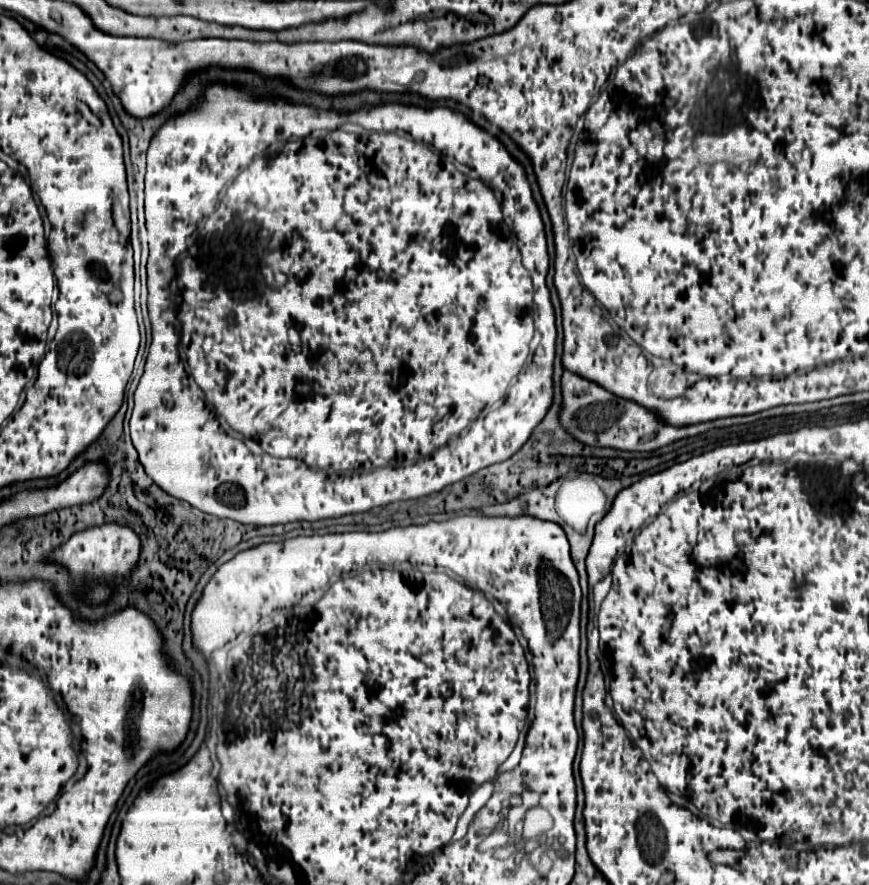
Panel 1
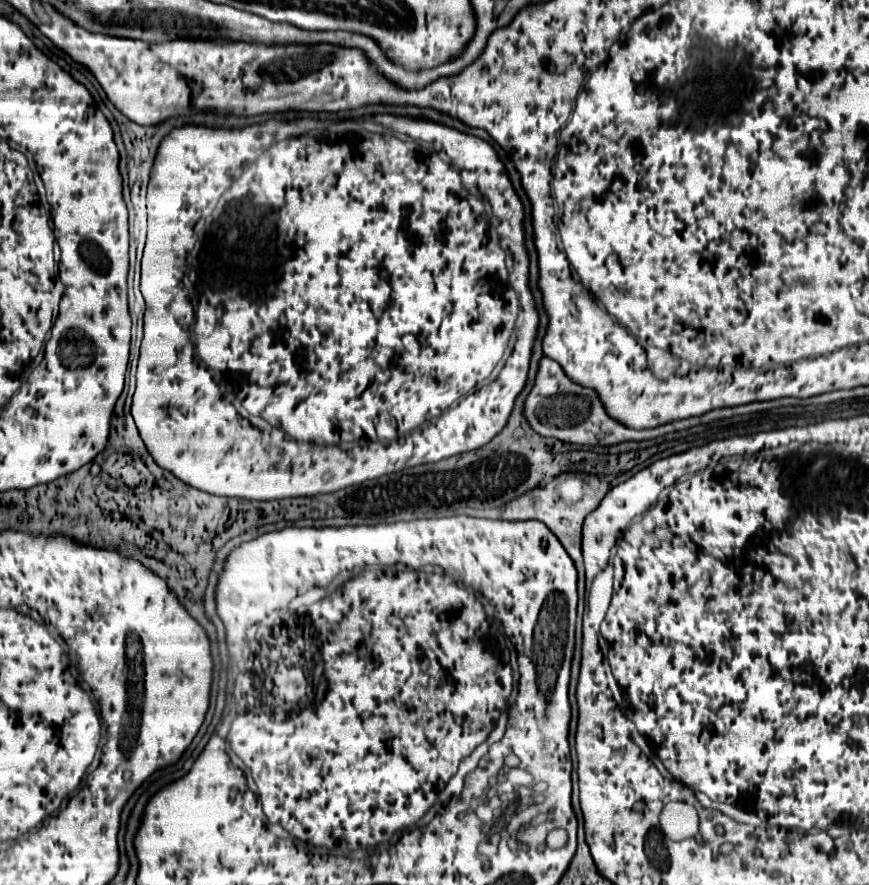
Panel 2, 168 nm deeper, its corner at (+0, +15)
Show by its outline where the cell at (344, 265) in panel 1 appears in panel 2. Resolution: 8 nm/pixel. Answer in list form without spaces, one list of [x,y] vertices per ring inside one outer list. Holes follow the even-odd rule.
[[[383,114],[383,116],[375,116],[375,118],[377,118],[377,122],[379,122],[379,124],[381,124],[381,126],[397,126],[397,132],[405,132],[405,134],[409,134],[409,136],[411,136],[411,138],[415,138],[415,140],[423,140],[423,142],[427,142],[427,144],[431,144],[431,146],[433,146],[433,150],[441,150],[441,152],[443,152],[443,154],[445,154],[445,156],[447,156],[447,160],[449,160],[449,164],[447,164],[447,162],[443,162],[443,160],[441,160],[441,158],[439,158],[439,156],[437,156],[437,152],[435,152],[435,154],[433,154],[433,150],[431,150],[431,148],[421,148],[421,146],[419,146],[419,144],[415,144],[415,142],[403,142],[403,140],[399,140],[399,138],[395,138],[395,136],[393,136],[393,134],[389,134],[389,132],[385,132],[385,134],[369,134],[369,132],[363,132],[363,130],[355,130],[355,132],[351,132],[351,130],[349,130],[349,132],[341,132],[341,134],[339,134],[339,124],[337,124],[337,122],[321,122],[321,120],[295,120],[295,122],[281,122],[281,120],[269,120],[269,122],[265,122],[265,124],[261,124],[261,126],[247,126],[247,128],[241,128],[241,130],[211,130],[211,128],[201,128],[201,126],[185,126],[185,128],[175,128],[175,130],[173,130],[173,132],[171,132],[171,134],[169,134],[169,136],[167,136],[167,138],[165,138],[165,140],[163,140],[163,144],[161,144],[161,146],[159,146],[159,152],[157,152],[157,158],[155,158],[155,164],[153,164],[153,172],[151,172],[151,182],[149,182],[149,192],[147,192],[147,212],[149,212],[149,228],[147,228],[147,242],[145,242],[145,250],[143,250],[143,260],[141,260],[141,282],[139,282],[139,286],[141,286],[141,294],[143,294],[143,298],[145,298],[145,334],[143,334],[143,340],[141,340],[141,356],[139,356],[139,364],[137,364],[137,390],[135,390],[135,396],[133,396],[133,399],[132,399],[132,405],[131,405],[131,416],[132,416],[132,417],[133,417],[133,420],[135,420],[135,424],[137,424],[137,428],[139,428],[139,434],[141,434],[141,438],[143,438],[143,442],[145,442],[145,446],[147,446],[147,450],[149,450],[149,454],[151,454],[151,456],[153,456],[153,460],[155,460],[155,462],[157,462],[157,464],[159,464],[159,466],[161,466],[161,468],[165,468],[165,470],[169,470],[169,472],[173,472],[173,474],[175,474],[175,476],[177,476],[177,478],[179,478],[179,480],[183,480],[183,482],[185,482],[185,484],[189,484],[189,486],[195,486],[195,488],[199,488],[199,490],[203,490],[203,492],[209,492],[209,494],[217,494],[217,496],[237,496],[237,498],[245,498],[245,500],[279,500],[279,498],[293,498],[293,496],[315,496],[315,494],[321,494],[321,492],[335,492],[335,490],[341,490],[341,488],[347,488],[347,486],[351,486],[351,484],[361,484],[361,482],[365,482],[365,480],[373,480],[373,478],[379,478],[379,476],[385,476],[385,474],[391,474],[391,472],[399,472],[399,470],[403,470],[403,468],[407,468],[407,466],[417,466],[417,464],[427,464],[427,462],[439,462],[439,460],[443,460],[443,458],[449,458],[449,456],[455,456],[455,454],[463,454],[463,452],[469,452],[469,450],[477,450],[477,448],[481,448],[481,446],[483,446],[483,444],[487,444],[487,442],[489,442],[489,440],[491,440],[491,438],[493,438],[493,436],[495,436],[495,434],[497,434],[497,432],[501,432],[501,430],[503,430],[503,426],[505,426],[505,420],[507,420],[507,418],[509,418],[509,414],[511,414],[511,408],[513,408],[513,402],[515,402],[515,398],[517,398],[517,394],[519,394],[519,392],[521,392],[521,390],[523,390],[523,386],[525,386],[525,380],[527,380],[527,368],[529,368],[529,358],[531,358],[531,346],[533,346],[533,340],[535,340],[535,334],[537,334],[537,326],[539,326],[539,316],[537,316],[537,310],[535,310],[535,306],[533,306],[533,296],[531,296],[531,290],[529,290],[529,284],[527,284],[527,274],[529,274],[529,272],[527,272],[527,270],[529,270],[529,256],[528,256],[528,252],[525,252],[525,250],[523,250],[523,252],[521,252],[521,244],[523,244],[523,224],[521,224],[521,222],[523,222],[523,204],[521,204],[521,200],[519,200],[519,198],[517,198],[517,194],[515,194],[515,190],[513,190],[513,186],[511,186],[511,182],[509,182],[509,176],[507,176],[507,172],[505,172],[505,166],[503,166],[503,162],[501,162],[501,160],[499,160],[499,156],[497,156],[497,152],[495,152],[495,150],[493,150],[493,148],[491,148],[491,146],[489,146],[489,144],[487,144],[487,142],[483,142],[483,140],[481,140],[481,138],[475,138],[475,136],[467,136],[467,134],[461,134],[461,132],[455,132],[455,130],[451,130],[451,128],[445,128],[445,126],[439,126],[439,124],[433,124],[433,122],[427,122],[427,120],[413,120],[413,118],[397,118],[397,116],[389,116],[389,114]],[[313,130],[317,130],[317,132],[319,132],[319,130],[325,130],[325,142],[329,142],[329,146],[321,146],[321,142],[323,142],[323,140],[319,140],[319,136],[313,136],[313,134],[311,134],[311,132],[313,132]],[[431,158],[433,158],[433,160],[431,160]],[[453,164],[455,164],[455,166],[453,166]],[[459,168],[461,168],[461,172],[463,172],[463,170],[465,170],[465,172],[473,172],[473,174],[475,174],[475,178],[473,178],[473,180],[475,180],[475,186],[477,186],[477,190],[479,190],[479,192],[483,192],[483,198],[485,198],[485,200],[487,200],[487,202],[489,202],[489,204],[490,204],[490,205],[491,205],[491,207],[492,207],[492,212],[493,212],[493,215],[494,215],[494,216],[498,216],[498,217],[497,217],[497,218],[500,218],[500,224],[499,224],[499,230],[500,230],[500,232],[499,232],[499,234],[498,234],[498,235],[499,235],[499,240],[497,240],[497,234],[495,234],[495,232],[493,232],[493,230],[491,230],[491,228],[489,228],[489,222],[485,222],[485,224],[483,224],[483,226],[479,226],[479,222],[481,222],[481,216],[483,216],[483,212],[485,212],[485,204],[483,204],[483,200],[481,200],[481,198],[475,198],[475,196],[471,196],[471,194],[469,194],[469,192],[467,192],[467,190],[463,190],[463,186],[461,186],[461,172],[459,172]],[[233,180],[235,180],[235,182],[233,182]],[[231,184],[233,184],[233,186],[231,186]],[[227,186],[231,186],[231,188],[229,188],[229,190],[227,190]],[[223,192],[225,192],[225,194],[223,194]],[[221,194],[223,194],[223,196],[221,196]],[[209,202],[211,202],[211,206],[207,206],[207,204],[209,204]],[[205,206],[207,206],[207,208],[205,208]],[[203,208],[205,208],[205,210],[207,210],[207,216],[209,216],[209,218],[207,218],[207,220],[203,220],[203,230],[201,230],[201,232],[199,232],[199,240],[197,240],[197,246],[195,246],[195,252],[193,252],[193,254],[191,254],[191,258],[193,258],[193,270],[195,270],[195,290],[191,290],[191,298],[189,298],[189,292],[187,292],[187,290],[185,290],[185,286],[183,286],[183,276],[185,276],[185,274],[183,274],[183,268],[185,268],[185,260],[187,260],[187,254],[189,254],[189,244],[193,244],[193,228],[195,228],[195,224],[197,224],[197,220],[199,220],[199,218],[201,218],[201,214],[203,214]],[[511,244],[519,244],[519,246],[517,246],[517,248],[513,248],[513,246],[511,246]],[[499,246],[500,246],[500,247],[501,247],[501,248],[502,248],[502,249],[503,249],[503,250],[505,250],[505,251],[507,251],[507,248],[508,248],[508,250],[509,250],[509,256],[508,256],[508,271],[509,271],[509,279],[508,279],[508,282],[507,282],[507,268],[505,268],[505,252],[503,252],[503,250],[501,250],[501,248],[499,248]],[[510,252],[511,252],[511,256],[510,256]],[[233,268],[235,268],[235,270],[233,270]],[[513,288],[515,288],[515,290],[513,290]],[[515,292],[519,292],[519,298],[517,298],[517,294],[515,294]],[[221,296],[223,296],[223,302],[221,302]],[[225,296],[237,296],[237,304],[235,304],[235,298],[233,298],[233,300],[225,300]],[[205,300],[217,300],[217,302],[221,302],[221,310],[219,310],[219,308],[195,308],[195,310],[197,310],[197,312],[193,312],[193,306],[197,306],[197,304],[199,304],[199,302],[205,302]],[[519,300],[523,300],[523,312],[519,312]],[[191,302],[193,302],[193,306],[191,306]],[[227,302],[233,302],[233,304],[235,304],[235,306],[229,306],[229,304],[227,304]],[[191,330],[193,330],[193,332],[195,332],[195,336],[197,336],[197,344],[195,344],[195,352],[197,352],[197,356],[199,356],[199,358],[201,358],[201,360],[203,360],[203,362],[205,362],[205,364],[207,364],[207,370],[197,370],[197,368],[193,368],[193,367],[191,367],[191,366],[193,366],[193,363],[196,363],[196,361],[197,361],[197,360],[195,360],[195,352],[194,352],[194,343],[195,343],[195,341],[194,341],[194,339],[193,339],[193,338],[192,338],[192,337],[191,337],[191,335],[190,335],[190,334],[191,334]],[[505,346],[506,346],[506,350],[505,350]],[[503,352],[504,352],[504,357],[503,357],[503,368],[501,368],[501,370],[500,370],[500,372],[499,372],[499,374],[498,374],[498,375],[497,375],[497,376],[496,376],[496,377],[495,377],[495,378],[491,378],[491,379],[489,379],[489,380],[487,380],[487,378],[489,378],[489,374],[491,374],[491,372],[493,372],[493,368],[495,368],[495,366],[497,366],[497,362],[499,362],[499,360],[501,360],[501,356],[503,356]],[[211,370],[215,370],[215,372],[219,372],[219,374],[221,374],[221,376],[223,376],[223,378],[221,378],[221,380],[223,380],[223,382],[221,382],[221,384],[223,384],[223,386],[225,386],[225,390],[227,390],[227,392],[223,392],[223,390],[221,390],[221,388],[219,388],[219,384],[217,384],[217,382],[215,382],[215,380],[213,380],[213,376],[211,376]],[[479,380],[487,380],[487,381],[486,381],[486,383],[485,383],[485,384],[483,384],[483,385],[482,385],[482,386],[481,386],[481,387],[479,387],[479,390],[475,390],[475,386],[477,386],[477,382],[479,382]],[[229,394],[233,394],[233,396],[235,396],[235,398],[237,398],[237,402],[239,402],[239,404],[241,404],[241,406],[243,406],[243,408],[245,408],[245,412],[247,412],[247,414],[249,414],[249,416],[261,416],[261,418],[263,418],[263,420],[265,420],[265,422],[261,422],[261,424],[263,424],[263,426],[255,426],[255,424],[251,424],[251,420],[249,420],[249,418],[245,418],[245,416],[241,416],[241,414],[239,414],[239,412],[237,412],[237,408],[235,408],[235,404],[233,404],[233,398],[229,398]],[[453,402],[457,402],[457,406],[453,406]],[[273,428],[275,428],[275,430],[279,430],[279,432],[273,432]],[[265,430],[269,430],[269,432],[265,432]],[[323,446],[331,446],[331,448],[323,448]]]

